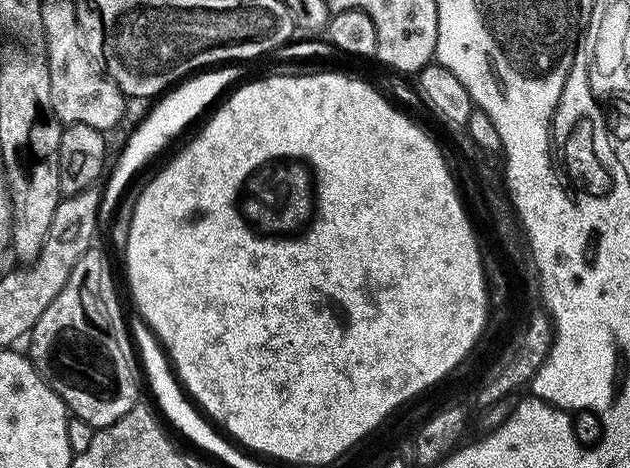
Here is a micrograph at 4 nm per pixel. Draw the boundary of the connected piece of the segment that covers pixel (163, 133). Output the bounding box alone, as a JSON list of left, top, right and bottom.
[98,63,248,223]

